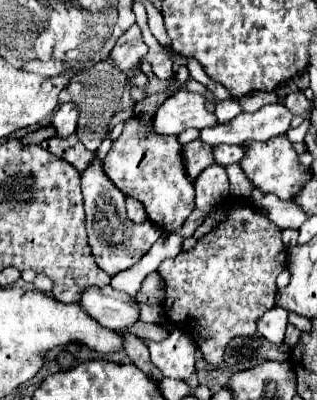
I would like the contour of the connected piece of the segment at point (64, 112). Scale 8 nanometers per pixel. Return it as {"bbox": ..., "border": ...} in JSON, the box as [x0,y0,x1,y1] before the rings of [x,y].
{"bbox":[51,104,77,138],"border":[[[61,104],[59,110],[55,112],[55,116],[51,118],[51,128],[55,128],[57,138],[67,138],[75,132],[77,128],[77,108],[73,104]]]}

